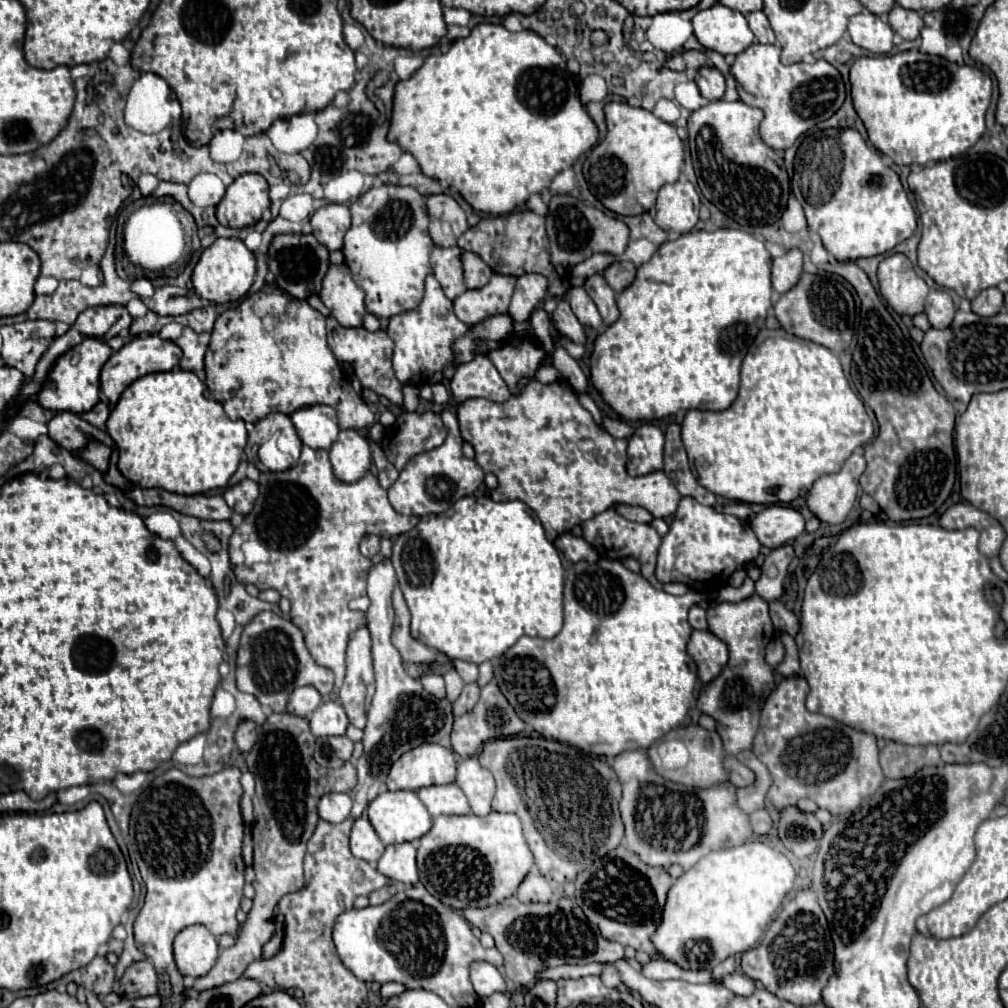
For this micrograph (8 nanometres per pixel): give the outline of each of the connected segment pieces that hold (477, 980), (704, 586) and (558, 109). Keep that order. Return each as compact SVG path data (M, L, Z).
M475 961L471 963L469 971L471 971L473 989L479 997L487 997L495 991L505 991L505 981L501 979L501 973L497 971L497 967L493 967L491 963Z
M683 497L677 513L669 525L669 533L663 537L657 559L657 581L679 581L695 591L717 593L727 585L729 577L755 561L761 551L759 539L755 537L749 523L733 515L717 513L713 507L699 505L691 497Z
M479 23L471 29L471 35L465 39L457 39L447 53L441 55L429 55L425 59L425 63L407 79L407 81L399 81L395 85L395 95L393 95L393 115L391 115L391 127L387 133L389 141L395 141L403 151L411 153L421 171L437 181L447 181L451 187L455 187L463 199L475 209L475 211L485 211L485 213L493 213L493 215L505 215L511 213L517 205L523 205L527 201L529 195L533 193L541 193L543 189L549 187L551 179L573 165L573 161L589 151L595 143L597 143L597 127L593 123L593 119L589 117L589 113L583 109L583 103L579 101L579 93L577 93L577 77L571 73L571 77L567 77L567 65L563 61L563 57L557 53L555 47L547 45L545 39L533 31L519 31L519 33L509 33L502 24Z

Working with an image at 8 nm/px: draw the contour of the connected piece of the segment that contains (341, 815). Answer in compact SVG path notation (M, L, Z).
M327 793L319 799L317 813L327 823L341 823L351 811L351 799L347 793Z

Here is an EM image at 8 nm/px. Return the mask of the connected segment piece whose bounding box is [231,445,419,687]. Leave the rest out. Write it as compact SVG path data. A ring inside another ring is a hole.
M311 447L301 449L301 457L295 467L281 471L281 473L261 473L259 479L259 497L255 501L253 511L245 517L243 529L253 529L257 541L265 545L271 553L267 563L259 565L245 565L245 557L241 549L231 549L231 565L237 575L239 583L253 583L257 589L275 589L291 601L291 621L303 631L305 645L315 661L335 673L335 687L343 685L345 677L345 649L349 635L365 623L363 613L351 611L347 605L351 599L365 595L367 587L367 573L371 569L371 559L359 553L359 541L365 535L379 535L379 537L397 537L401 533L411 531L417 525L417 517L407 517L395 513L391 503L387 501L387 491L379 485L377 477L367 473L367 477L359 479L357 483L341 483L335 479L329 463L329 455L325 449L317 451Z

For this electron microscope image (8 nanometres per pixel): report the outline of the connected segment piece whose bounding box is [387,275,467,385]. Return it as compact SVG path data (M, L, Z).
M427 275L425 279L425 295L419 303L419 307L399 313L389 319L387 335L393 339L393 369L397 379L403 385L421 385L425 383L433 373L441 371L447 363L453 361L451 353L451 341L455 337L461 337L467 333L467 325L461 323L453 313L451 299L445 297L439 281L433 275Z

